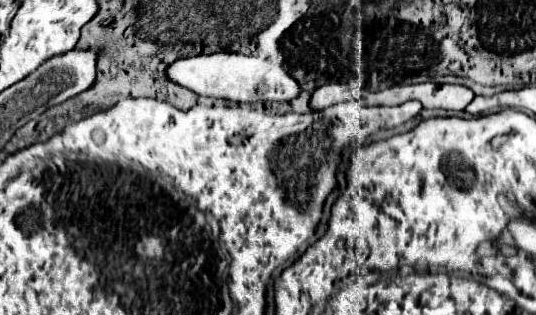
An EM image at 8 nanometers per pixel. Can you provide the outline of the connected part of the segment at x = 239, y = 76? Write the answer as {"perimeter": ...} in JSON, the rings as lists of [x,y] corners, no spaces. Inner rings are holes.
{"perimeter":[[[218,52],[208,56],[194,56],[194,58],[178,58],[166,68],[166,78],[178,86],[184,86],[200,96],[210,98],[224,98],[232,102],[284,102],[298,96],[300,88],[298,82],[268,60],[256,56],[244,56],[236,52]]]}

